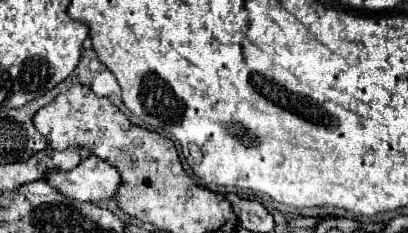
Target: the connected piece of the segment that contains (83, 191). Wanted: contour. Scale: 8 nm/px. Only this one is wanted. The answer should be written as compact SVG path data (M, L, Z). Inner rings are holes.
M88 156L70 172L50 172L46 182L50 182L70 200L98 202L116 194L116 188L120 186L120 174L114 166L98 156Z

